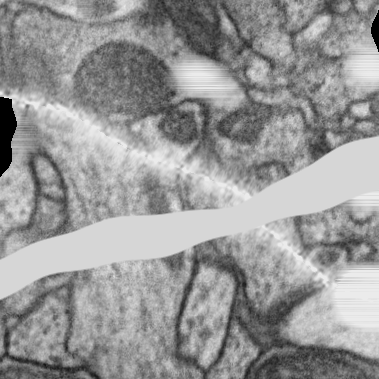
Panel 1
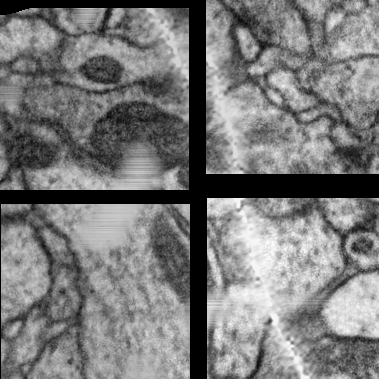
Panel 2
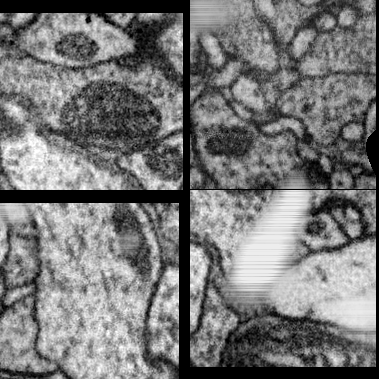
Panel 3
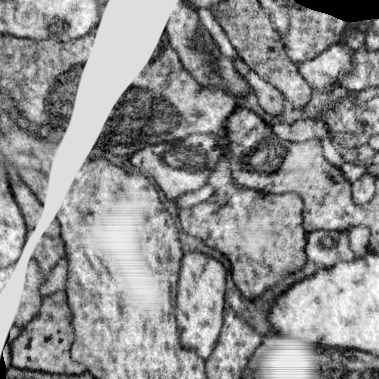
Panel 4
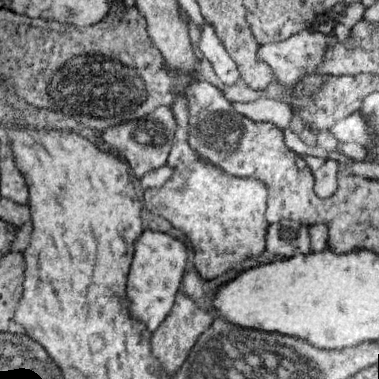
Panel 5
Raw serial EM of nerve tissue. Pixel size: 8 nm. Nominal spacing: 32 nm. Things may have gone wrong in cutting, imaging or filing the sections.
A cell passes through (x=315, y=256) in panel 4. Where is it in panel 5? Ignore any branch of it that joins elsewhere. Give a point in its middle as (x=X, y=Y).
(x=287, y=238)

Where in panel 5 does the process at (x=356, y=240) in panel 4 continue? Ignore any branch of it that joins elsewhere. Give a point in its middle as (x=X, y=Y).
(x=318, y=232)

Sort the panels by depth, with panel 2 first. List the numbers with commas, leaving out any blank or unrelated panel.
2, 3, 1, 4, 5

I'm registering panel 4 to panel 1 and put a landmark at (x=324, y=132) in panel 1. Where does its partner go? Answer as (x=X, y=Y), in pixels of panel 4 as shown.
(x=341, y=165)

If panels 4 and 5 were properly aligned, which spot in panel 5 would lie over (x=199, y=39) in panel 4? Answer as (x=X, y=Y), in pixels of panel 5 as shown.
(x=170, y=11)

